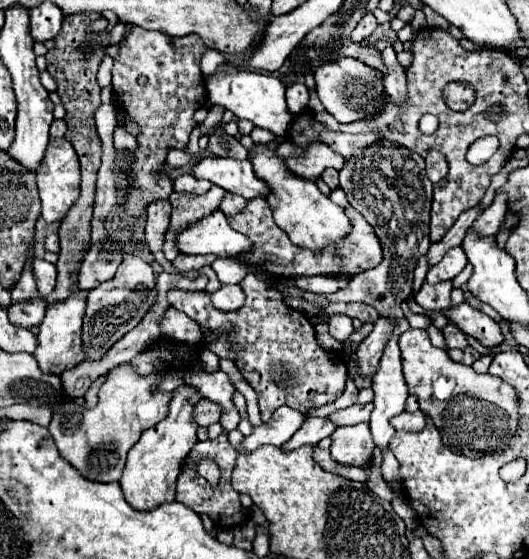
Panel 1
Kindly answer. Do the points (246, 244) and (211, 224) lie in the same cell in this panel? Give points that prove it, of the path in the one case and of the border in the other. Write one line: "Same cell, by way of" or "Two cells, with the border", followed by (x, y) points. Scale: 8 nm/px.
Same cell, by way of (229, 236)

